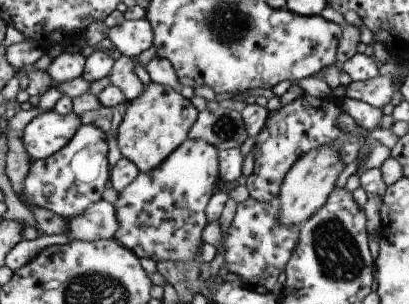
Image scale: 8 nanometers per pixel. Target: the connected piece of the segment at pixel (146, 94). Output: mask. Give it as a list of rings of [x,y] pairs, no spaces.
[[[152,81],[146,83],[142,92],[128,102],[116,128],[115,139],[122,158],[132,162],[140,173],[156,168],[187,138],[197,114],[198,110],[179,91]]]

